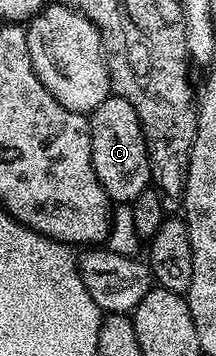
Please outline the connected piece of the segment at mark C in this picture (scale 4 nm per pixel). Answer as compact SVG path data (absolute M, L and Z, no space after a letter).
M110 94L90 114L90 150L94 174L102 182L109 201L131 205L138 194L142 194L152 184L152 171L148 161L148 147L138 122L138 114L126 98Z

